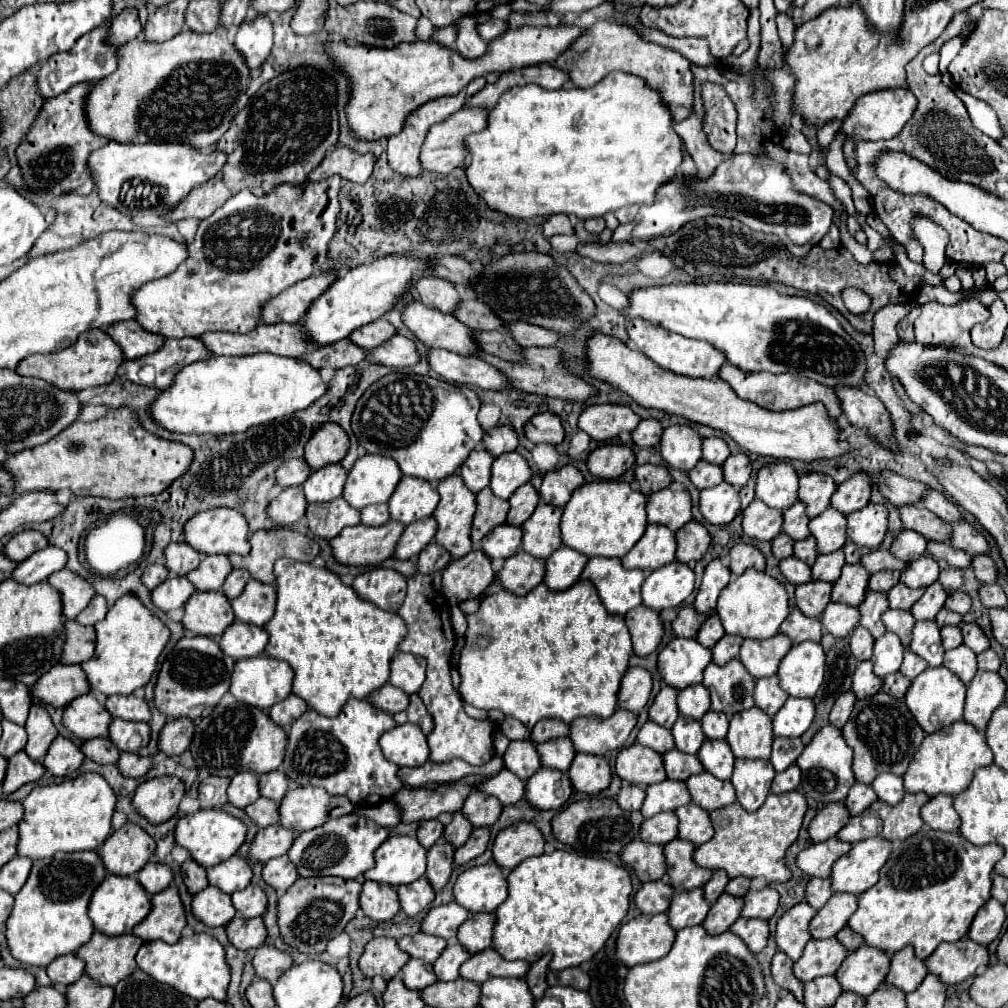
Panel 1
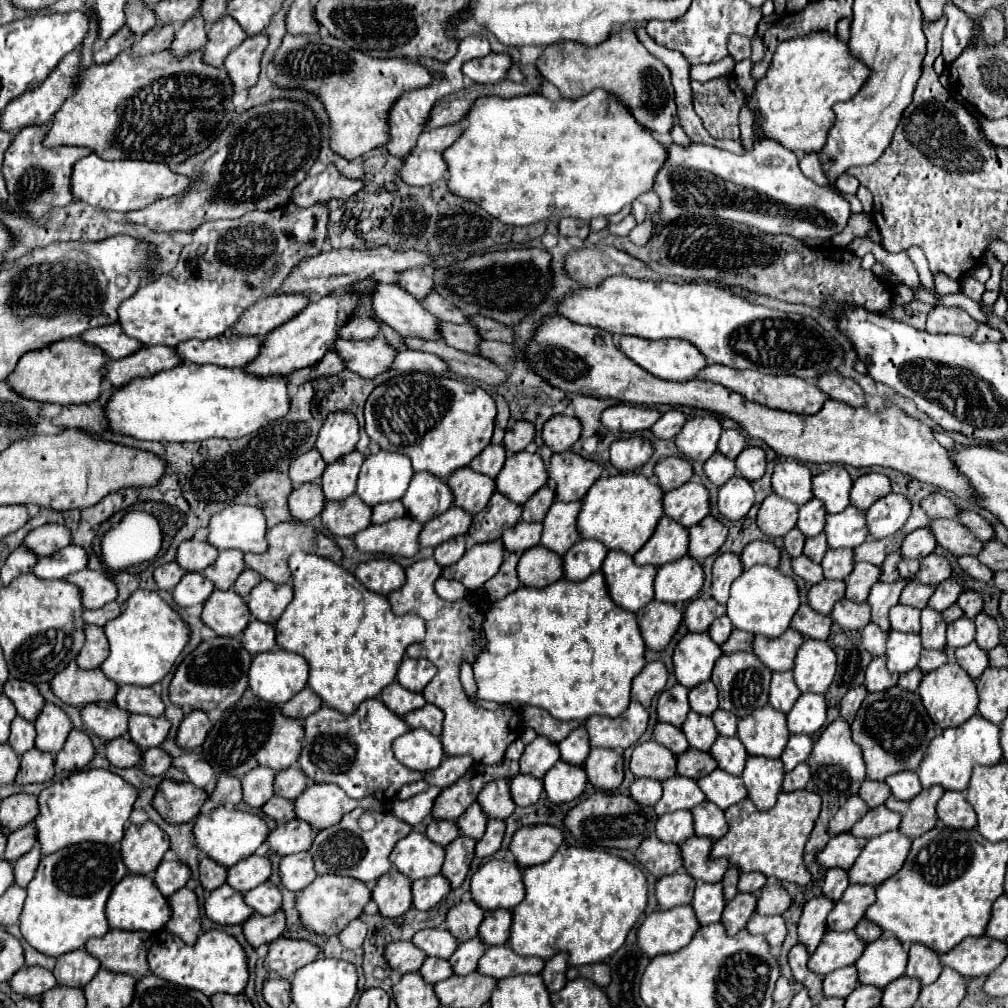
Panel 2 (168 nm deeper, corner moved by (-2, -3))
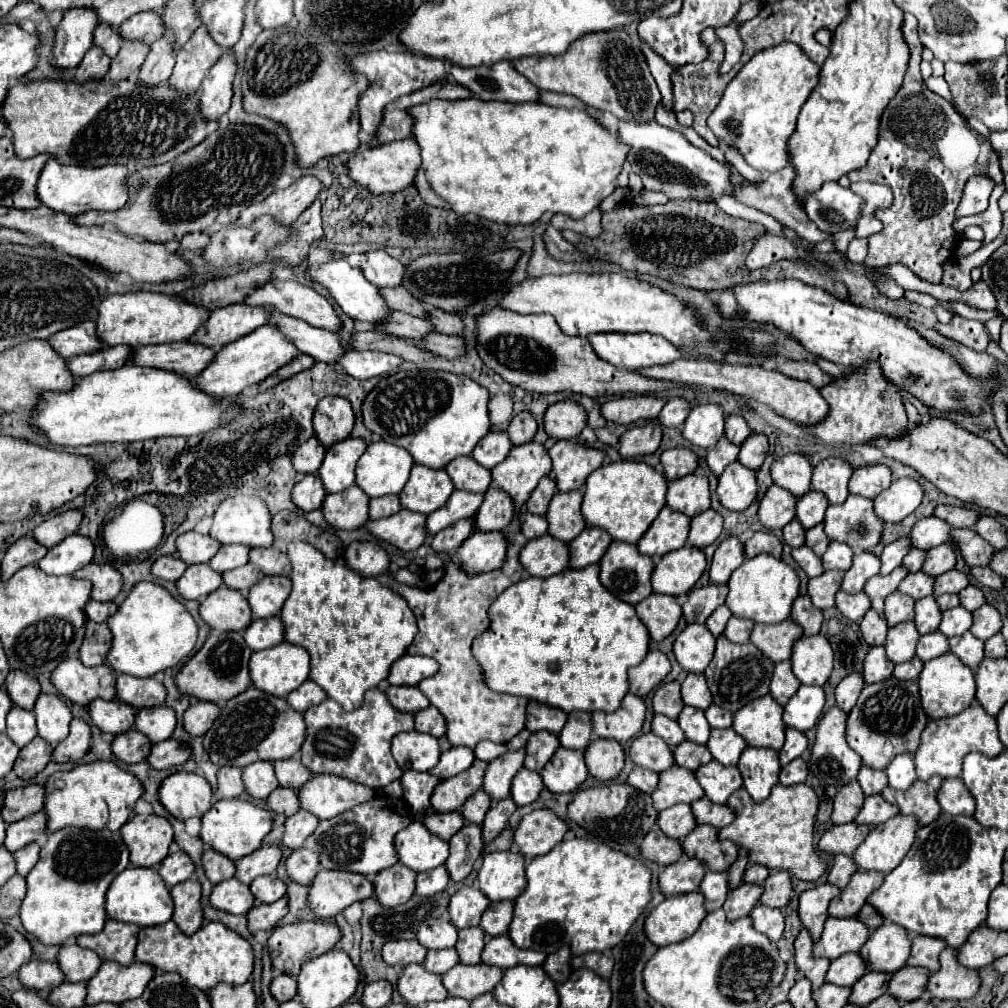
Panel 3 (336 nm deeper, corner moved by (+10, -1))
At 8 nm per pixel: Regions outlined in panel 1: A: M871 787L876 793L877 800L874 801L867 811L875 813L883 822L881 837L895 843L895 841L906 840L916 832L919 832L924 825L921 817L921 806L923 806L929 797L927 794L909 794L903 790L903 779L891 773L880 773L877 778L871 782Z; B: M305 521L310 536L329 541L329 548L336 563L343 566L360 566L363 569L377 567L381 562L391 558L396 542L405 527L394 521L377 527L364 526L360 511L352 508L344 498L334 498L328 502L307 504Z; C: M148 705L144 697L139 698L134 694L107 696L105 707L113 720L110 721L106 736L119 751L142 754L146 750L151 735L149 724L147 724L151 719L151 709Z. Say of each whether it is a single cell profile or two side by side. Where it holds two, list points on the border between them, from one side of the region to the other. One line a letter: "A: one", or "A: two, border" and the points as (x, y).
A: two, border (907, 793), (893, 805), (887, 805), (883, 801), (880, 802), (877, 798)
B: two, border (360, 523), (344, 527), (329, 541)
C: two, border (112, 718), (119, 717), (146, 723)

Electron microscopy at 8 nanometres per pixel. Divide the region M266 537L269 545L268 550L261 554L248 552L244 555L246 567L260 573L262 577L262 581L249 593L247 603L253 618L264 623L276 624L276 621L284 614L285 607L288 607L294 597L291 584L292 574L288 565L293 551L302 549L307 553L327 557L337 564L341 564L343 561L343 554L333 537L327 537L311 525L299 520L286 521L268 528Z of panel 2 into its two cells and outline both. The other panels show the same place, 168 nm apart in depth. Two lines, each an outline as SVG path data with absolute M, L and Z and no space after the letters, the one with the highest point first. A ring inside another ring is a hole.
M299 520L286 521L279 523L275 527L268 528L266 532L268 550L264 553L246 553L244 561L247 568L253 569L260 573L263 579L268 579L272 583L284 584L291 582L292 574L289 569L288 560L296 549L302 549L307 553L315 553L316 555L327 557L337 564L343 561L343 554L340 547L333 540L333 537L327 537L324 533L317 531L311 525Z
M262 578L256 588L249 593L247 603L253 618L264 623L276 624L293 597L291 582L277 584Z

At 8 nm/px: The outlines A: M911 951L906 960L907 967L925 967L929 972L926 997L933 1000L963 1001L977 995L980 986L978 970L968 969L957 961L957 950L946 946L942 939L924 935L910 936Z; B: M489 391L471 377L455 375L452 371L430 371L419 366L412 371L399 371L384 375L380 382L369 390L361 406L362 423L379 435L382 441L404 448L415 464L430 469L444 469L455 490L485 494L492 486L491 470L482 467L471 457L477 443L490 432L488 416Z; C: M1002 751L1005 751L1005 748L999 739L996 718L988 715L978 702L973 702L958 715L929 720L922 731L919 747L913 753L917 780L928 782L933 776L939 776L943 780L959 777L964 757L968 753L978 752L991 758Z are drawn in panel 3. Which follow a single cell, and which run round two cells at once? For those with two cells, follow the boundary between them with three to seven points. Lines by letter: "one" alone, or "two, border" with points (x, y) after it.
A: two, border (946, 947), (938, 956), (938, 968), (929, 974)
B: two, border (470, 456), (462, 455), (454, 458), (443, 468)
C: one

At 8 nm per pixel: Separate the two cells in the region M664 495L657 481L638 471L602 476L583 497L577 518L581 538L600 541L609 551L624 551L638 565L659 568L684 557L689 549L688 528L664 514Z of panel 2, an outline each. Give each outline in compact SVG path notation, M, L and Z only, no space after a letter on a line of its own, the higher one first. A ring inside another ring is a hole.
M620 472L599 478L583 497L577 518L577 528L583 539L595 539L609 551L620 550L633 556L652 537L660 518L664 515L665 492L657 481L642 473Z
M664 514L652 537L633 555L633 559L638 565L653 565L659 568L684 557L688 549L688 528Z

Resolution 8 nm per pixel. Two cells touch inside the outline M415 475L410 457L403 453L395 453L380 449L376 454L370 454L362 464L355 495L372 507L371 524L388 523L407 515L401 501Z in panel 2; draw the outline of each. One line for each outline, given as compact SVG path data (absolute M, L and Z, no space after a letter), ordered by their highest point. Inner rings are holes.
M380 449L364 460L355 495L371 507L379 503L402 500L414 475L410 457Z
M401 500L379 503L372 507L371 524L388 523L405 515L407 512Z

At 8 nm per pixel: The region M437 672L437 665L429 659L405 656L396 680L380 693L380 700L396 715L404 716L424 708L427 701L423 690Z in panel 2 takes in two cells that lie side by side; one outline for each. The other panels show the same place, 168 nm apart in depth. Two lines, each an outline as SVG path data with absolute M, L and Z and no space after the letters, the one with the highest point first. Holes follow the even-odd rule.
M405 656L396 674L396 680L410 691L423 692L424 687L433 679L437 665L429 659Z
M397 680L384 688L379 698L388 706L388 709L391 709L396 715L401 716L424 708L424 705L427 703L423 692L405 689Z

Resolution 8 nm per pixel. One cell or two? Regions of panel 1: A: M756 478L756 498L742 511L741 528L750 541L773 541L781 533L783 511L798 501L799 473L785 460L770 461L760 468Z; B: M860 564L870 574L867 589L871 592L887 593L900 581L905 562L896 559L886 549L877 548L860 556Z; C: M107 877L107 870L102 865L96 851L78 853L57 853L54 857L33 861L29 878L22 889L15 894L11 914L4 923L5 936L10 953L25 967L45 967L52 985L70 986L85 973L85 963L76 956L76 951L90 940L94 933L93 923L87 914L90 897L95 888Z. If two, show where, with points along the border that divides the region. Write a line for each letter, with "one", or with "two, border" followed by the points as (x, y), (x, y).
A: two, border (755, 498), (758, 498), (771, 508), (782, 511)
B: two, border (900, 571), (897, 569), (880, 570), (870, 575)
C: two, border (74, 953), (65, 953), (56, 957), (45, 967)

